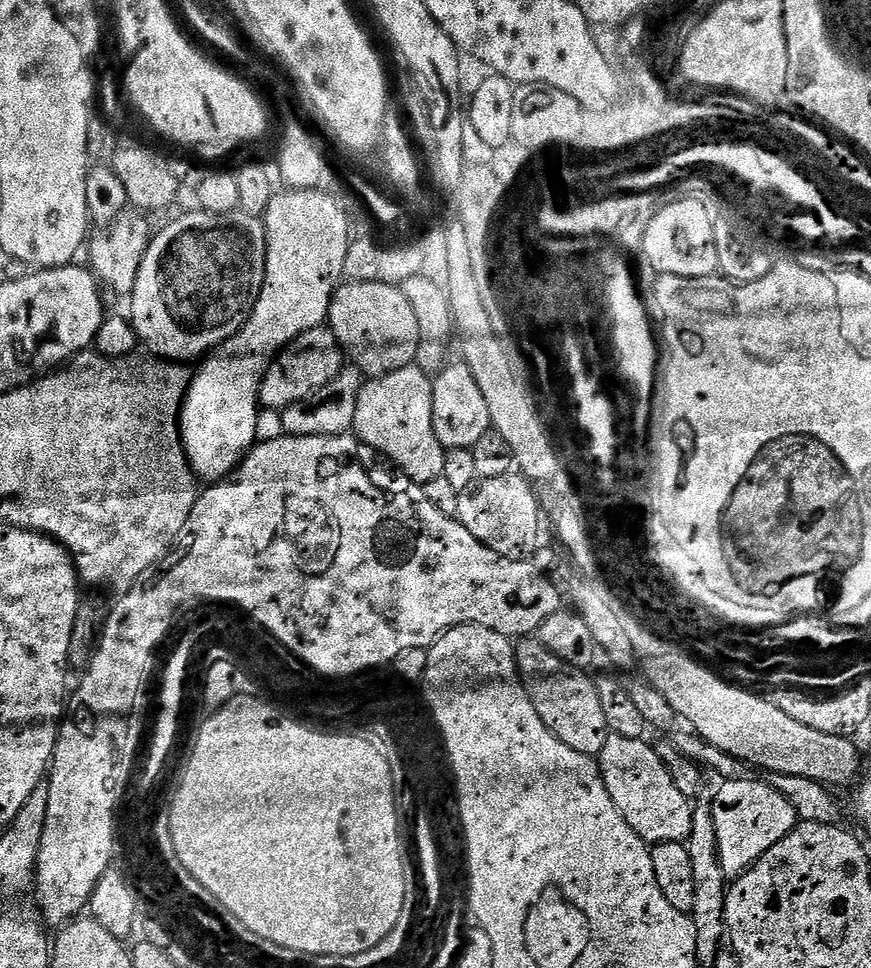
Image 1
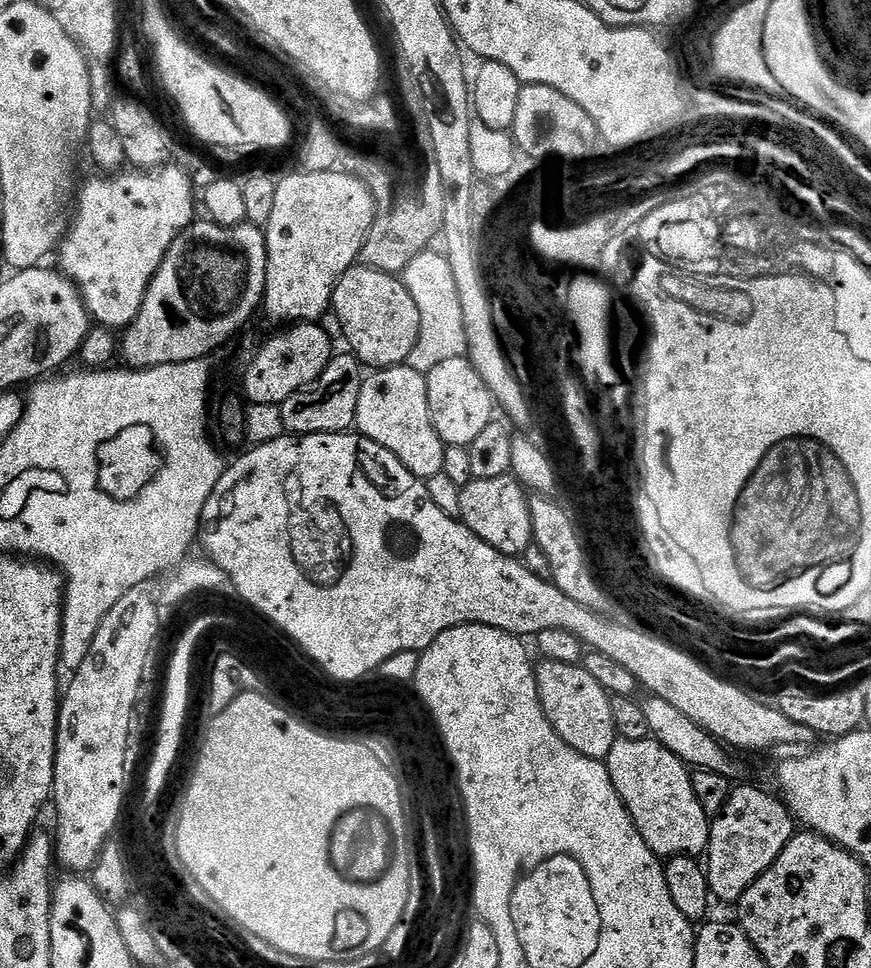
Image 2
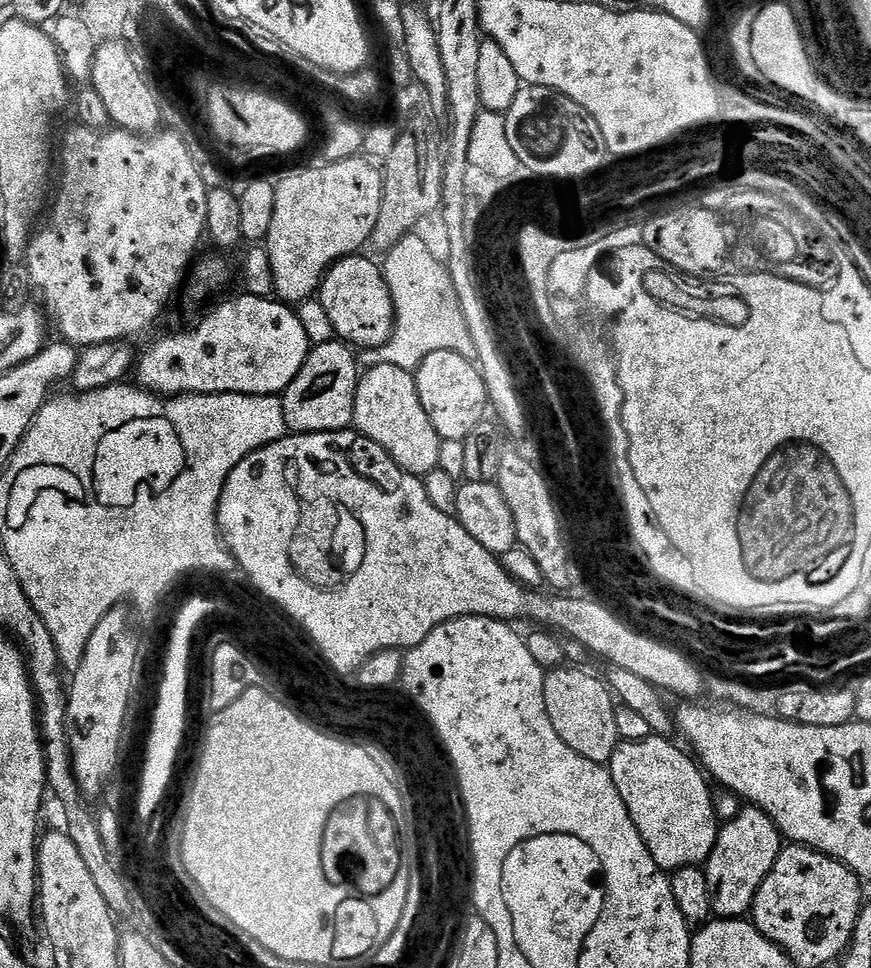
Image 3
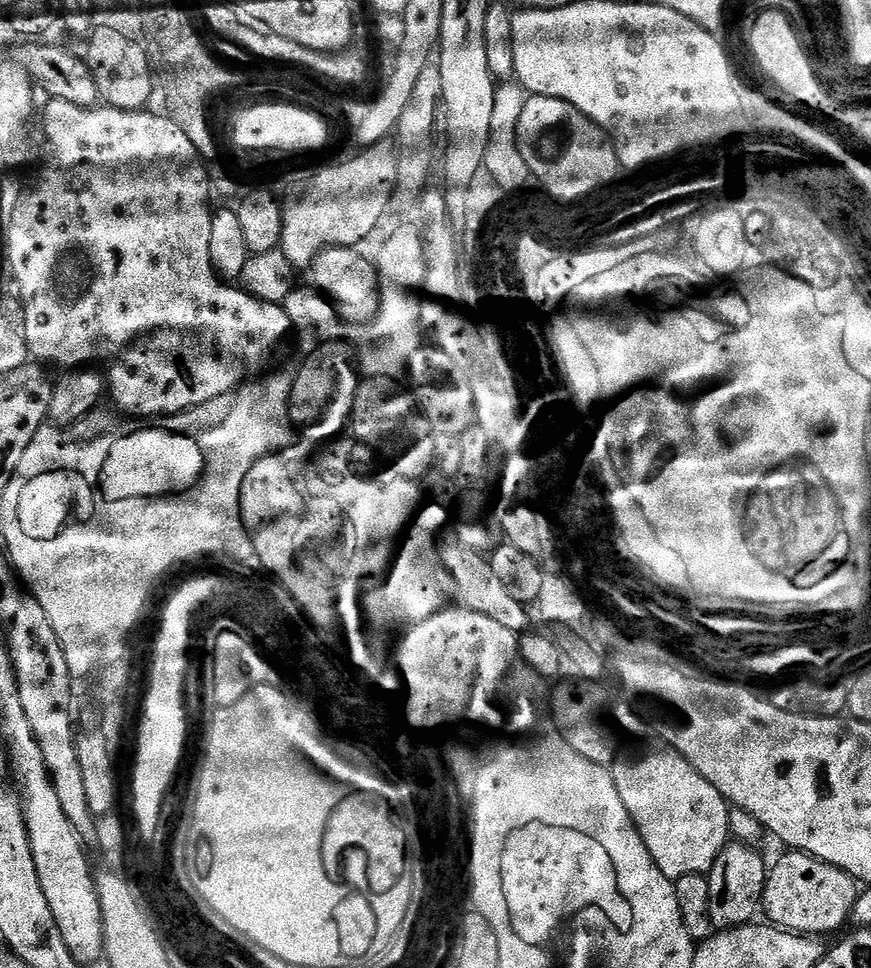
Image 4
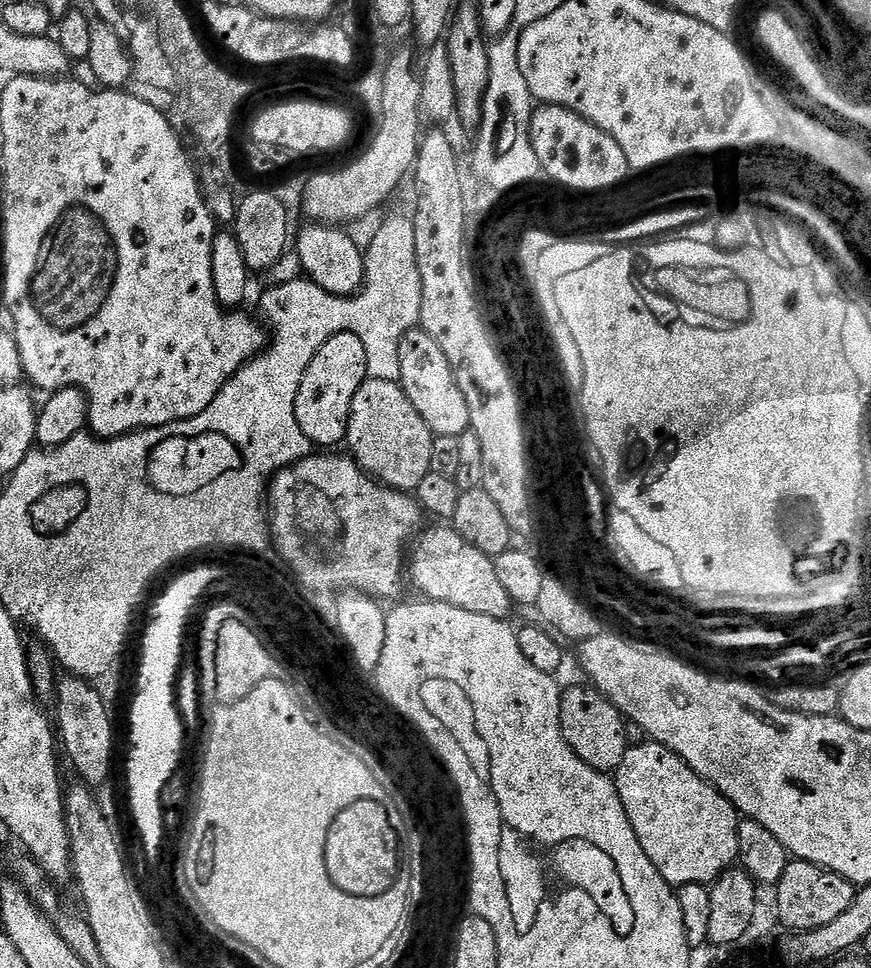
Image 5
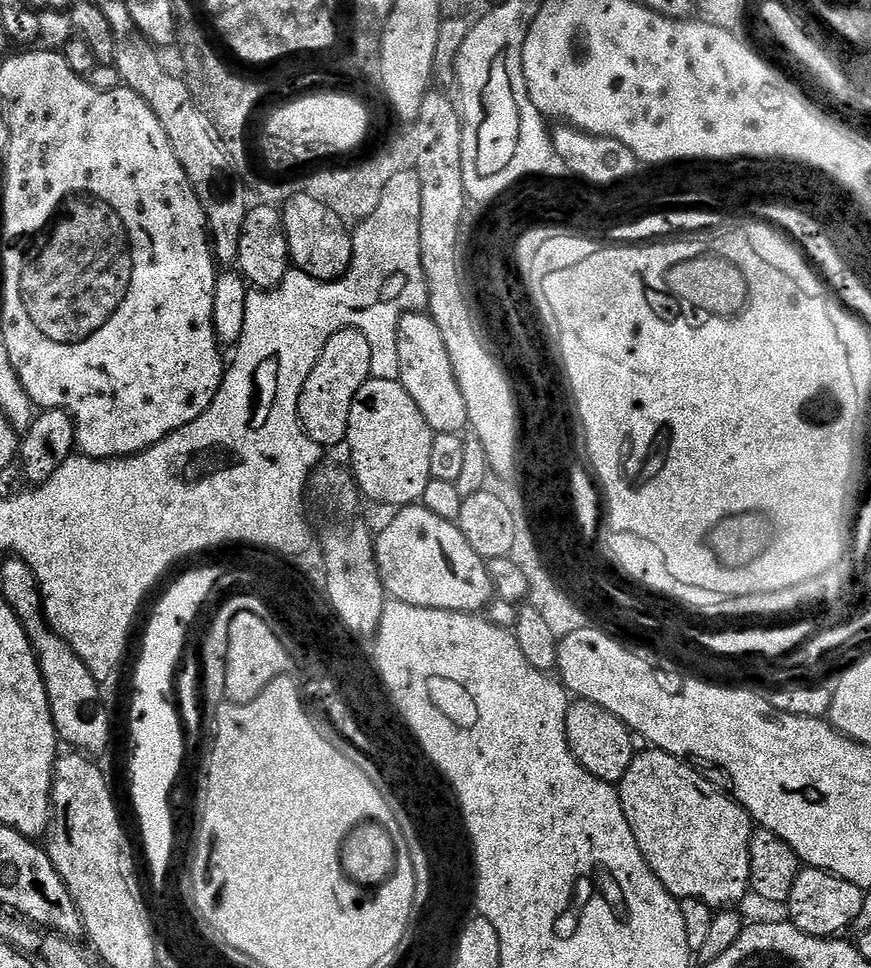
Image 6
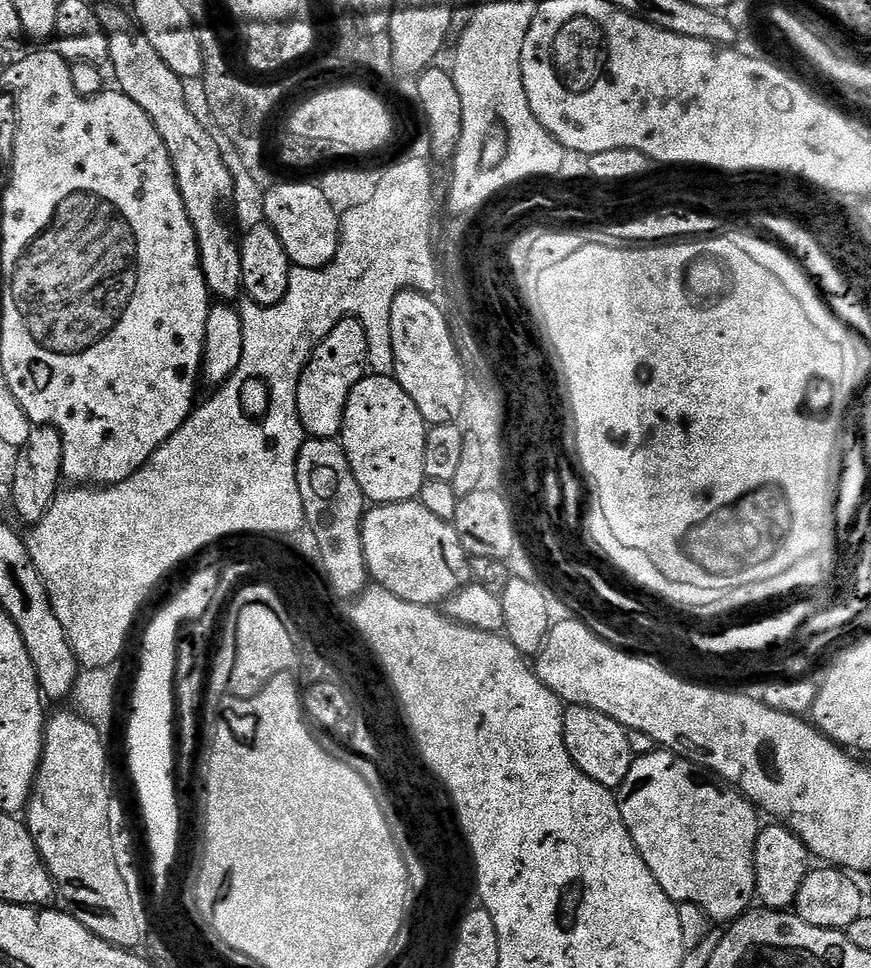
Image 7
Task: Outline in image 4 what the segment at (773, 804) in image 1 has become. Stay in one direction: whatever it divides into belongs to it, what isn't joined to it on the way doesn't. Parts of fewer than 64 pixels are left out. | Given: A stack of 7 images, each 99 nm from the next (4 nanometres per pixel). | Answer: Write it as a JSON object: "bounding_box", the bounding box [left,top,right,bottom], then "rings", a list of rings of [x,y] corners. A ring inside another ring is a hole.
{"bounding_box":[707,842,769,929],"rings":[[[729,842],[718,854],[714,866],[707,872],[710,886],[710,918],[713,929],[740,928],[757,919],[764,898],[764,883],[768,880],[769,865],[759,856],[756,848]]]}

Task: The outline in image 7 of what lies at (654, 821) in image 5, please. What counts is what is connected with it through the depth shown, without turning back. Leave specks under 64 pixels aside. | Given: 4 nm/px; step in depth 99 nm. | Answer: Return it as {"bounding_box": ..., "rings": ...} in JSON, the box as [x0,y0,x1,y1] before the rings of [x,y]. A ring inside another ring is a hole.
{"bounding_box":[618,750,762,922],"rings":[[[667,750],[652,751],[656,752],[637,755],[633,759],[630,774],[626,774],[620,784],[618,803],[622,822],[626,822],[626,830],[638,854],[642,854],[642,862],[650,866],[650,874],[654,874],[658,886],[666,890],[677,906],[702,906],[713,922],[735,922],[753,907],[757,899],[756,839],[762,827],[762,821],[756,817],[757,805],[683,756]]]}

